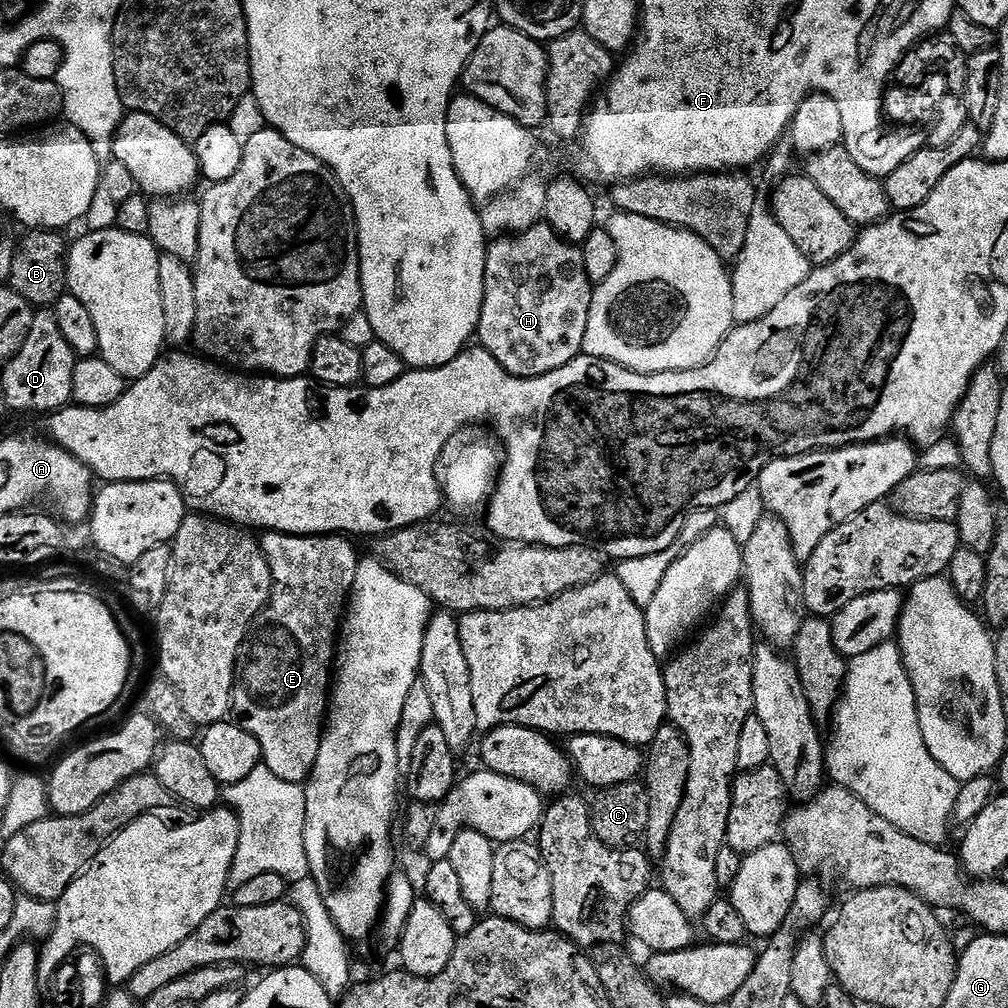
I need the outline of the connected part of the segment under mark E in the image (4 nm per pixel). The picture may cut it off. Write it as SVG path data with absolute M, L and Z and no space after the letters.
M265 531L259 541L260 551L270 566L272 597L268 607L257 616L236 665L231 715L240 727L258 738L260 758L270 774L278 774L282 782L303 785L318 758L330 699L330 673L338 651L338 633L346 612L346 601L354 586L358 555L351 544L353 541L344 534L289 536L287 532Z

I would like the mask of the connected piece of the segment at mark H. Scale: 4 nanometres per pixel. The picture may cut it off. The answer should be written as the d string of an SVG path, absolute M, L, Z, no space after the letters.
M541 222L525 232L493 239L487 250L488 256L484 260L484 301L478 329L479 347L485 348L511 376L518 378L550 374L550 370L558 370L575 356L581 355L594 285L584 269L580 248L566 243L549 224Z

